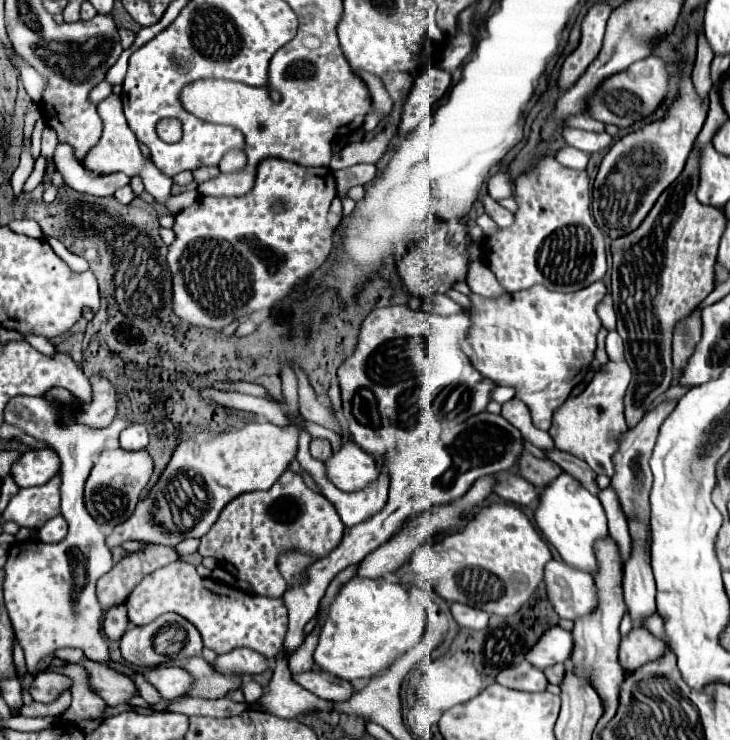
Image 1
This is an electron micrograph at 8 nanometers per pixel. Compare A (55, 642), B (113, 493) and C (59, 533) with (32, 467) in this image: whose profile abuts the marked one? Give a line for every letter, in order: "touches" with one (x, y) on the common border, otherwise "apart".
A: touches (57, 455)
B: apart
C: apart

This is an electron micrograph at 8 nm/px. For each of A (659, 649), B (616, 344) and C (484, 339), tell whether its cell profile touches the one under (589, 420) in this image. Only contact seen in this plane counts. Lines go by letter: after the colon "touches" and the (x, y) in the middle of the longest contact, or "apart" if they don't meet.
A: apart
B: touches (617, 361)
C: touches (554, 412)

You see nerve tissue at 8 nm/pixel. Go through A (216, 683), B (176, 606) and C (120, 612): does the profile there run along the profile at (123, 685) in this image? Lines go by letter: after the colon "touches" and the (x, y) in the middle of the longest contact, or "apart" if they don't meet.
A: apart
B: apart
C: apart

